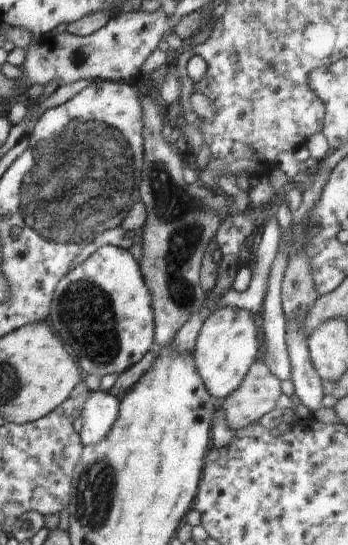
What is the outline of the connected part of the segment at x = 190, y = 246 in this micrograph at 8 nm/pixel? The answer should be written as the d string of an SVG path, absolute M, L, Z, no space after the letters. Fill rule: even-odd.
M148 95L142 96L141 107L144 162L138 190L140 201L146 207L147 217L139 236L142 258L138 264L151 292L154 344L161 349L172 344L179 328L204 305L207 293L199 283L202 258L223 221L222 218L227 213L235 213L235 202L219 189L184 182L181 168L184 155L176 147L170 146L162 135L162 114Z

